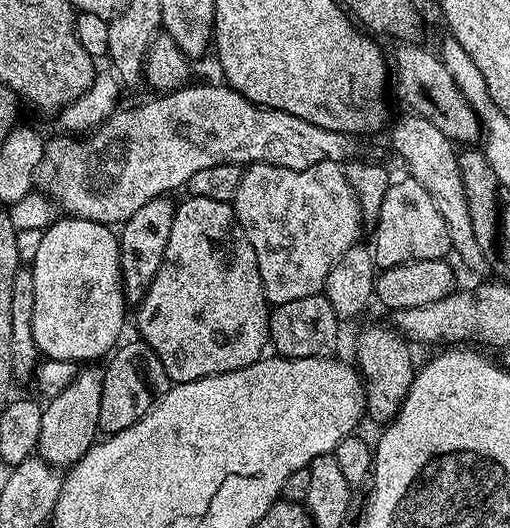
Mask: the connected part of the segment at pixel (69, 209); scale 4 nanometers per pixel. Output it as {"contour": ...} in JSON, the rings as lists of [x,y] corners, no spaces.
{"contour":[[[185,84],[172,93],[161,93],[159,96],[153,97],[153,102],[144,102],[137,110],[117,109],[112,118],[109,118],[103,125],[95,128],[94,132],[84,137],[76,136],[59,136],[47,143],[44,151],[44,159],[40,161],[40,169],[38,171],[38,186],[41,191],[46,192],[47,197],[65,215],[81,218],[82,220],[92,220],[103,226],[119,227],[126,220],[130,220],[130,216],[134,216],[134,212],[138,212],[138,208],[142,208],[142,204],[146,204],[150,200],[161,196],[171,195],[171,190],[187,187],[190,176],[194,176],[194,172],[202,172],[202,168],[214,168],[218,164],[255,164],[258,162],[268,162],[272,166],[278,168],[290,168],[291,170],[305,170],[314,164],[322,164],[323,162],[338,162],[347,164],[357,157],[356,142],[357,139],[351,134],[339,134],[333,130],[322,128],[318,124],[310,124],[306,120],[302,120],[298,116],[290,116],[290,112],[282,112],[281,110],[272,110],[268,106],[256,106],[250,100],[246,100],[236,90],[227,84],[219,84],[220,86],[192,86]]]}

